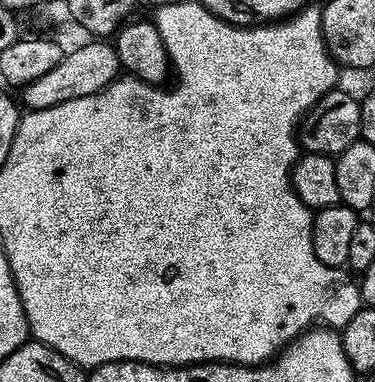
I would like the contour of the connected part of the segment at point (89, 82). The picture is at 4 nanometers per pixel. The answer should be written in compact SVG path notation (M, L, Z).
M107 41L87 42L91 43L83 43L72 51L68 50L53 69L21 87L21 93L23 93L21 103L27 111L53 109L53 105L62 105L64 101L73 101L77 97L89 97L120 78L121 68L114 46Z

